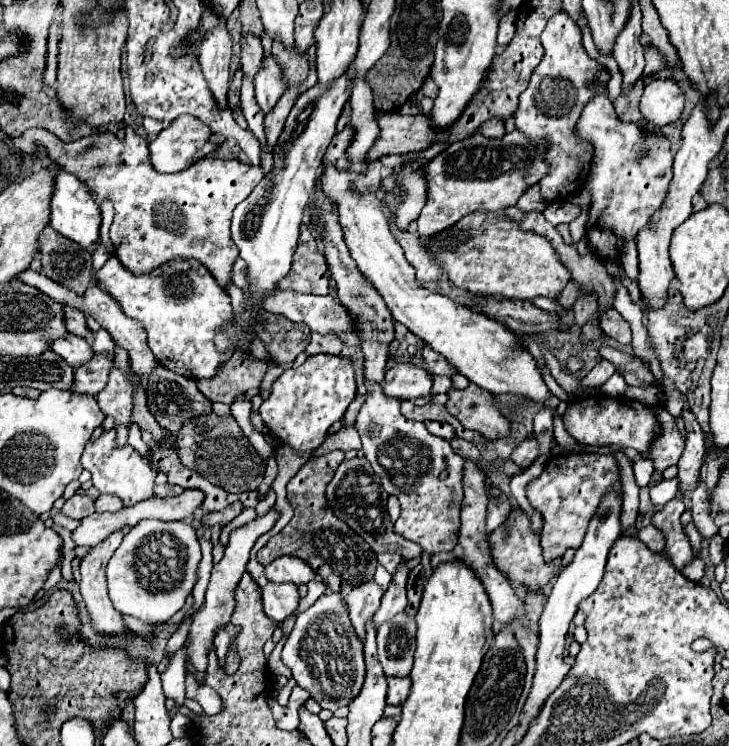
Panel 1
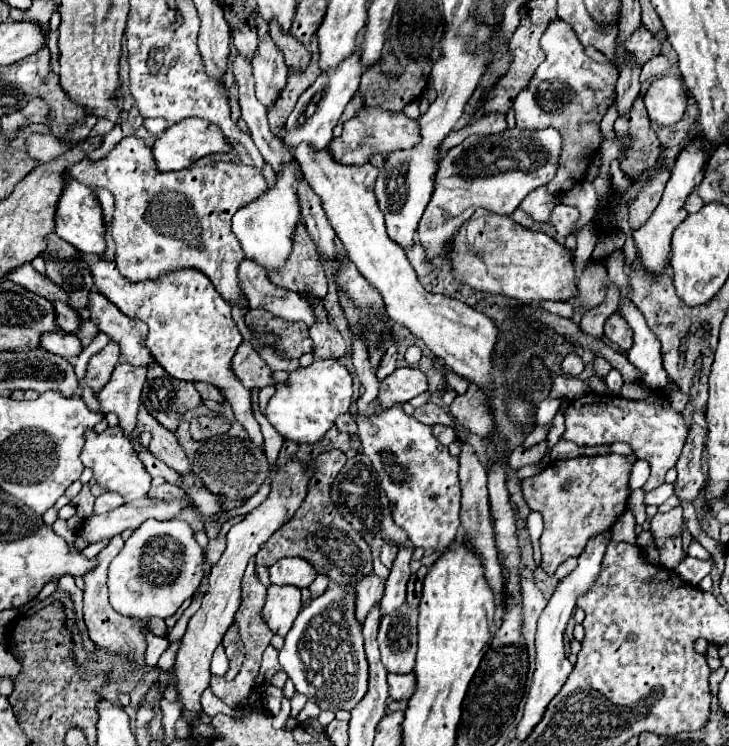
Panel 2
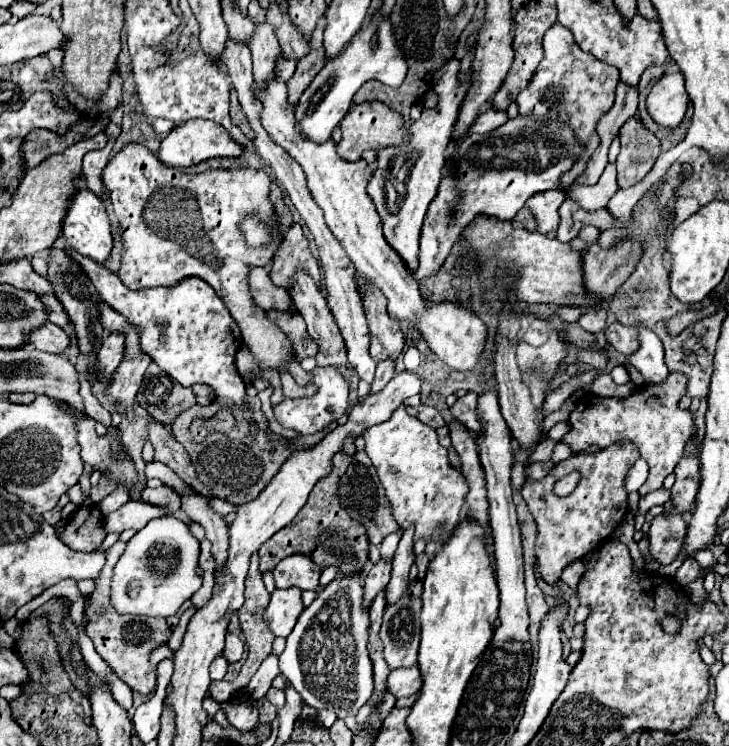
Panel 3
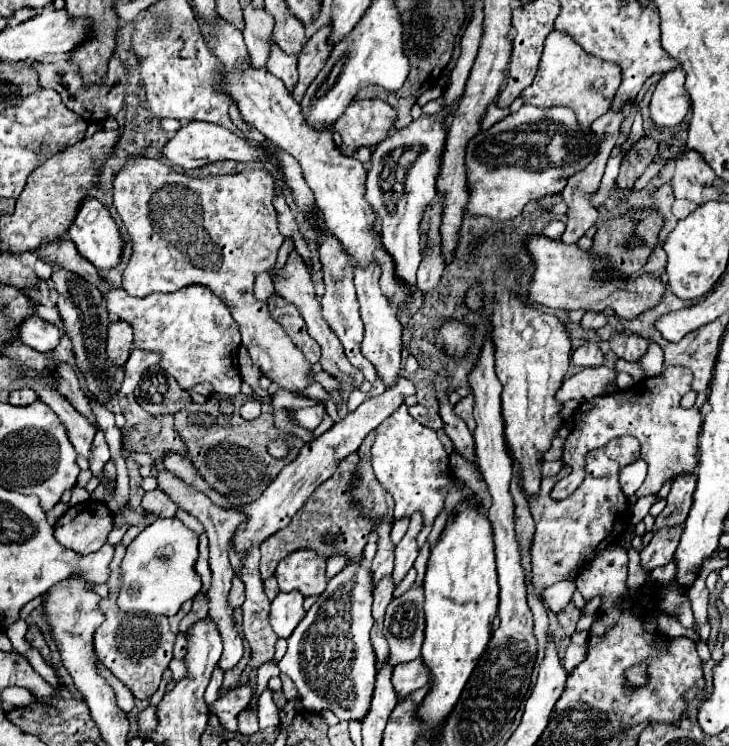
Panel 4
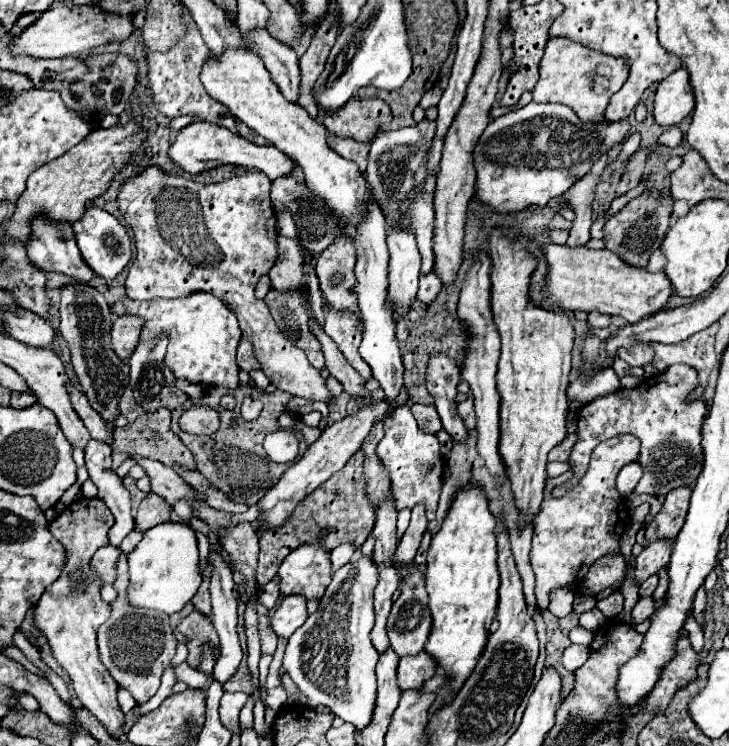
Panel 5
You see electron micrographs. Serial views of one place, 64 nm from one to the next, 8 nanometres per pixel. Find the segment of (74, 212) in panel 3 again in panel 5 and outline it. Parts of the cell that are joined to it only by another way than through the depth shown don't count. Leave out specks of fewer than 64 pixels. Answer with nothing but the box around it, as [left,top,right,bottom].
[74,206,132,280]

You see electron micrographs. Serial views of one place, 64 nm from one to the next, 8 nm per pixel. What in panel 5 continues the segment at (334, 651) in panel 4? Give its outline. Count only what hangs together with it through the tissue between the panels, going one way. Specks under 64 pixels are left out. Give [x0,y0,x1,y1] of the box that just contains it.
[284,554,380,730]

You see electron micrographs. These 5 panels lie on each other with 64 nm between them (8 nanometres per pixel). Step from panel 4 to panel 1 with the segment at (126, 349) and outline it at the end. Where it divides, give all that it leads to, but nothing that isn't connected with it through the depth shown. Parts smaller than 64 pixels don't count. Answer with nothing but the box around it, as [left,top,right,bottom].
[72,352,114,396]

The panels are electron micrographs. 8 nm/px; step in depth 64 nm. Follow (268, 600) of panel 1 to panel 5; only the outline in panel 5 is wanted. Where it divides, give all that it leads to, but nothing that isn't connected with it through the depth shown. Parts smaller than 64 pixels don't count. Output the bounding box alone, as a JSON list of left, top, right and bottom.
[272,596,306,638]

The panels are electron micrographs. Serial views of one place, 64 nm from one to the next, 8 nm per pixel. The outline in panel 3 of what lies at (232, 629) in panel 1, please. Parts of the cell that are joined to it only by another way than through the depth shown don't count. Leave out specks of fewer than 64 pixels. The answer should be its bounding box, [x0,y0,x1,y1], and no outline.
[210,656,228,682]

